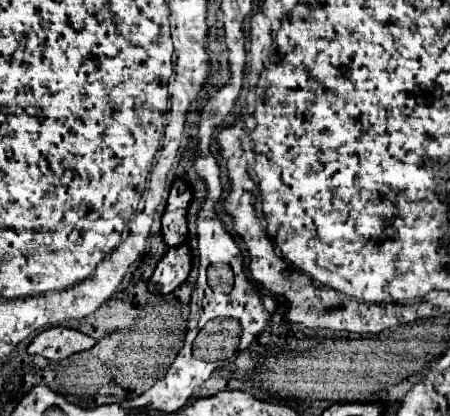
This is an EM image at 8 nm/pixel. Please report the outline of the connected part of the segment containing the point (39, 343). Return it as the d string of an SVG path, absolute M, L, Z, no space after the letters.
M51 327L43 333L39 333L31 345L29 353L43 355L47 359L65 359L73 353L91 349L95 345L95 339L69 327Z

